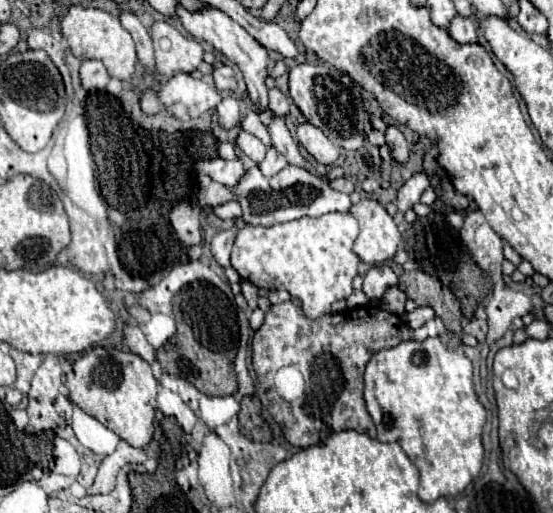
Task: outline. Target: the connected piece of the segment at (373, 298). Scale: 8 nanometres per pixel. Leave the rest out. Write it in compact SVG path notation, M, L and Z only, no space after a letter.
M387 264L373 266L365 274L365 282L363 282L363 292L367 296L367 302L375 304L383 296L383 292L389 286L395 286L395 284L397 284L397 276L395 276L395 272Z

